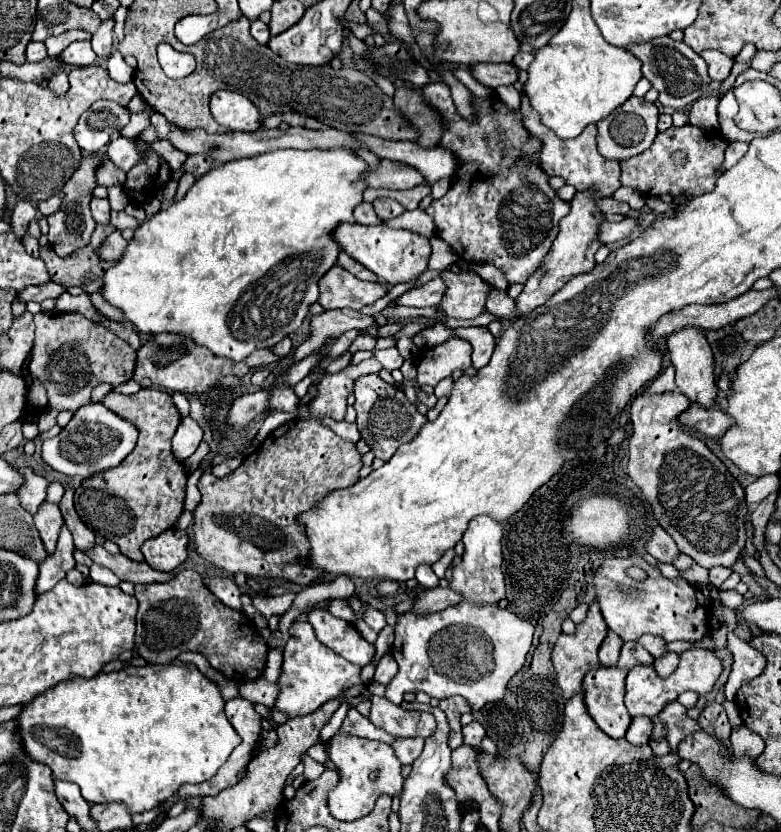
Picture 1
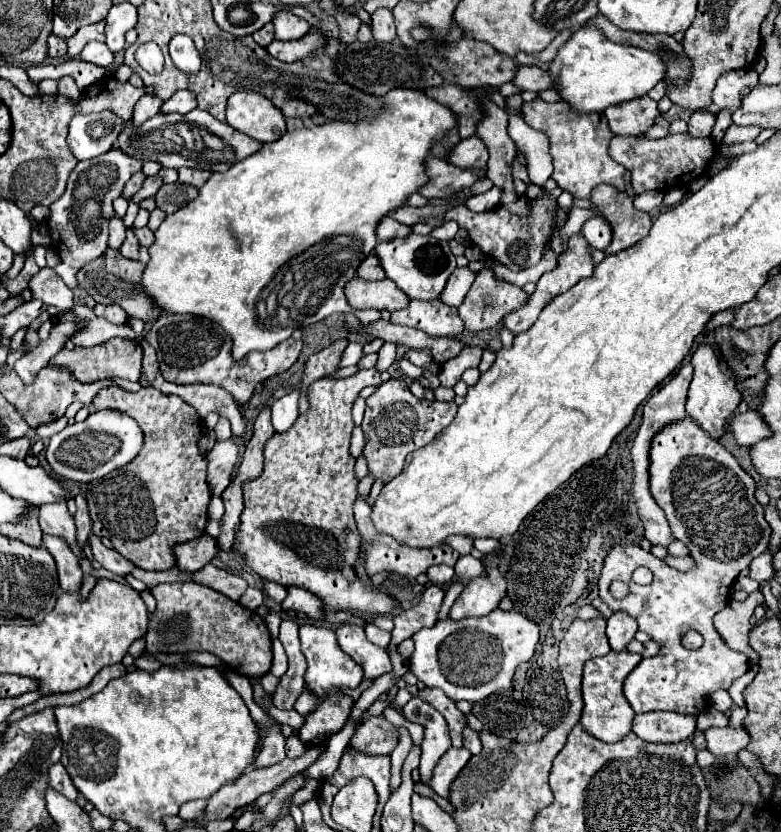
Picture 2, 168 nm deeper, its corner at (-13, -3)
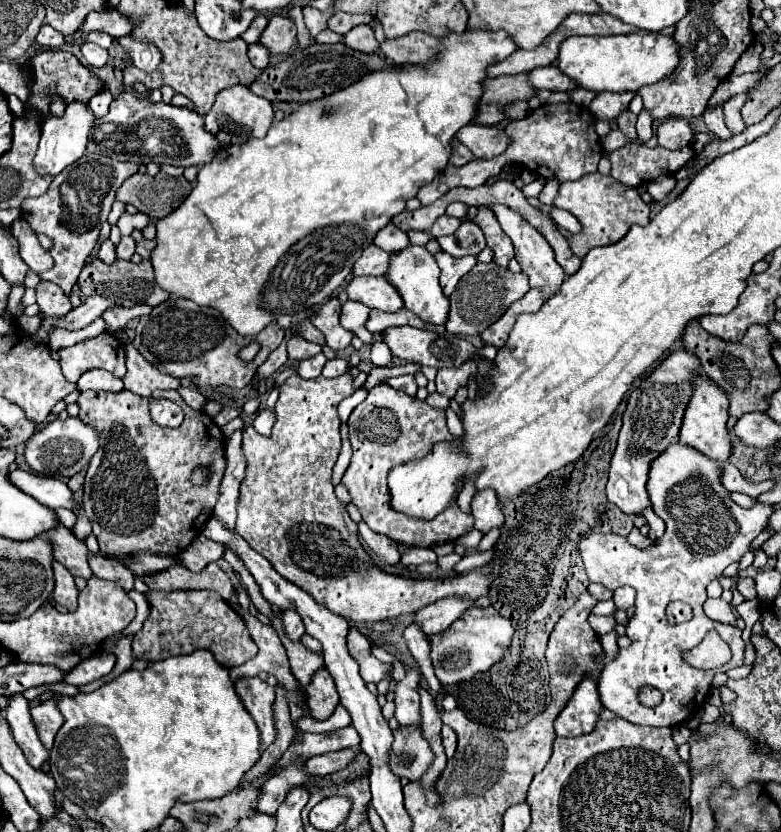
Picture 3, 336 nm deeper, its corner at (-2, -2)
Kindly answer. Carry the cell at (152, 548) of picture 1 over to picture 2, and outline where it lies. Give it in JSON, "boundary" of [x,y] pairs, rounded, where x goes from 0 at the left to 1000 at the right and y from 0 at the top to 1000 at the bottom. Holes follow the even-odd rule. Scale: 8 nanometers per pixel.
{"boundary":[[[261,641],[259,645],[254,645],[248,650],[225,655],[223,665],[225,665],[228,681],[236,684],[236,686],[248,689],[248,686],[256,686],[264,677],[269,677],[277,669],[279,653],[277,653],[274,645]]]}

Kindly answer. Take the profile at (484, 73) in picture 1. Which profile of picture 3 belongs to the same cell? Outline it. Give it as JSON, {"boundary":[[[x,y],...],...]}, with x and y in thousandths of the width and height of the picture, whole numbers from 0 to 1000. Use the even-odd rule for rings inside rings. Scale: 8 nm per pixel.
{"boundary":[[[713,79],[685,82],[685,84],[680,84],[675,89],[675,96],[688,108],[716,108],[716,111],[726,111],[731,106],[739,106],[736,99],[731,99],[731,94],[726,94],[723,89],[718,89]]]}

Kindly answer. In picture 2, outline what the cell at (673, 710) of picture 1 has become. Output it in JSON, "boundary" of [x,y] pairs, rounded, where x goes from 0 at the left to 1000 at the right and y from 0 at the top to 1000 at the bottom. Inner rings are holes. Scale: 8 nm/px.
{"boundary":[[[924,874],[924,876],[904,876],[904,893],[907,893],[907,903],[919,912],[932,912],[940,910],[948,900],[955,898],[958,893],[958,881],[948,874],[948,876],[937,876],[937,874]]]}

